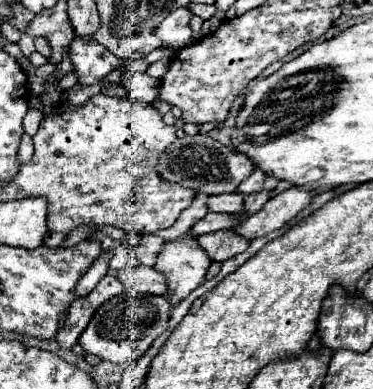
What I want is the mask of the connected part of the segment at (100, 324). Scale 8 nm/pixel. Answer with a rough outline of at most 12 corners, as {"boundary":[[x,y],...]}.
{"boundary":[[124,292],[96,310],[78,344],[114,364],[168,330],[164,296]]}

